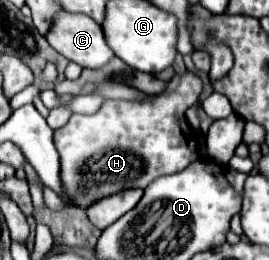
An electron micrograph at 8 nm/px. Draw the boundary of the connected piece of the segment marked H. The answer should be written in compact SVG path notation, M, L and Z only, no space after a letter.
M193 73L175 75L167 89L145 101L107 101L93 115L73 113L69 123L55 131L55 147L61 157L61 185L65 197L87 209L99 199L127 191L145 189L163 175L183 171L199 159L197 143L189 147L185 111L197 103L201 79Z

